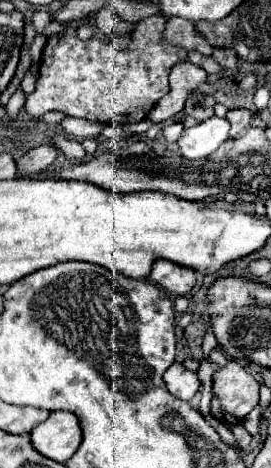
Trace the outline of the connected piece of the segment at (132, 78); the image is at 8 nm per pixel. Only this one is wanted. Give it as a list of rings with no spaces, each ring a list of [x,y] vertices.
[[[146,17],[136,23],[126,49],[118,49],[96,37],[82,41],[76,29],[50,35],[42,51],[36,89],[28,95],[24,109],[32,117],[42,117],[48,111],[64,111],[70,117],[118,125],[146,119],[154,105],[170,91],[168,73],[172,65],[186,57],[186,49],[166,43],[162,31],[162,17]]]

